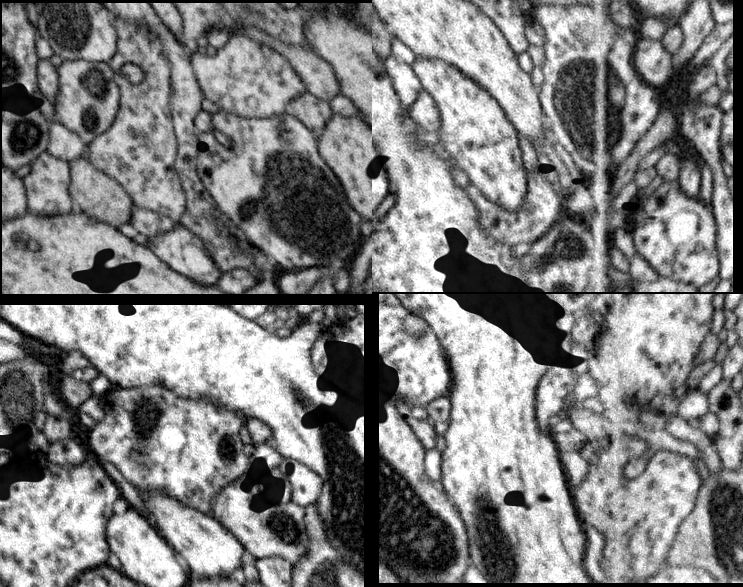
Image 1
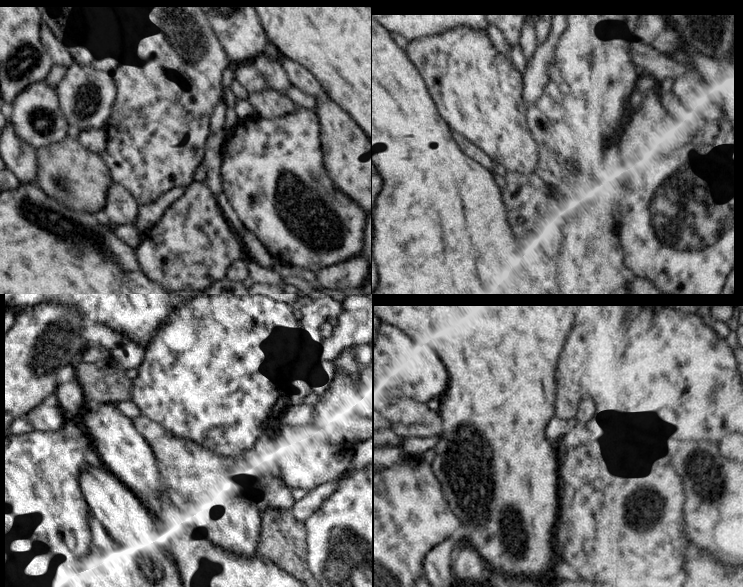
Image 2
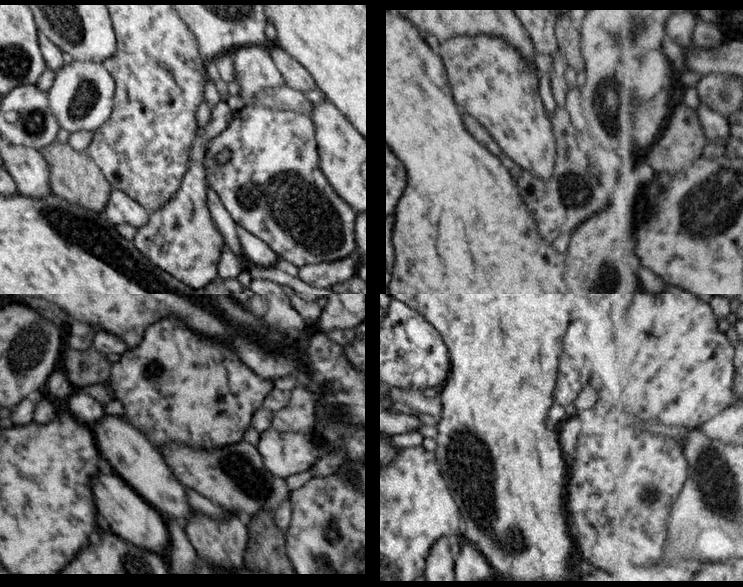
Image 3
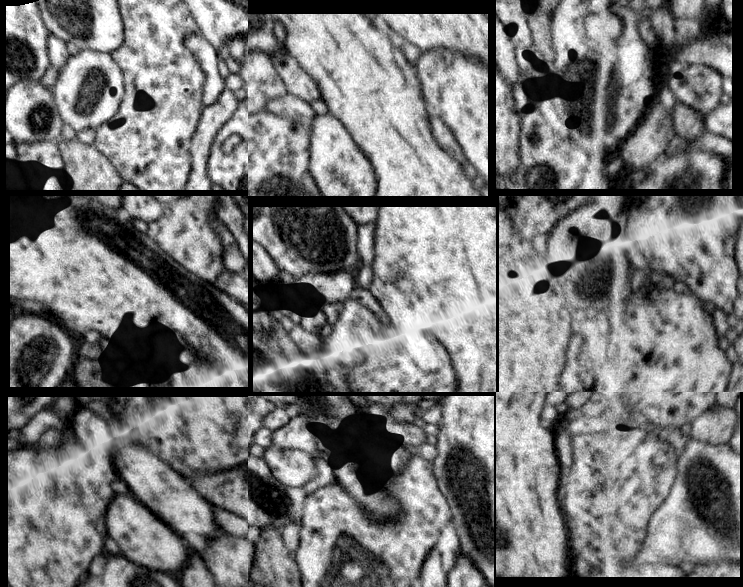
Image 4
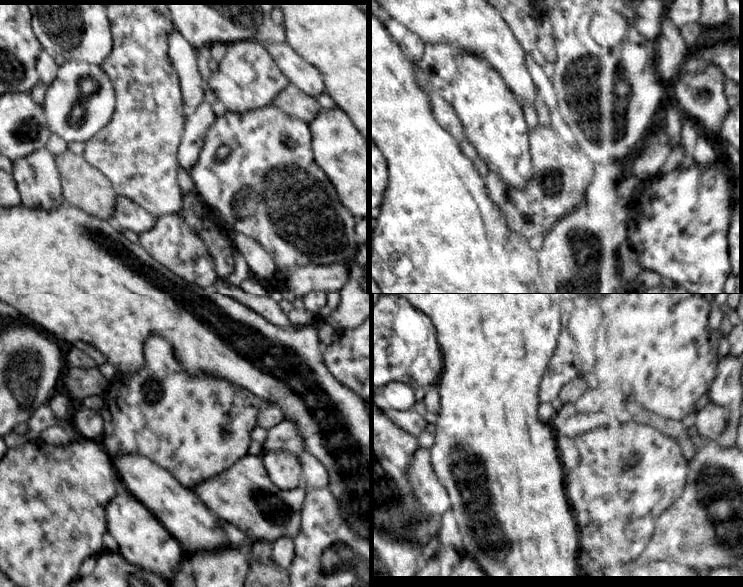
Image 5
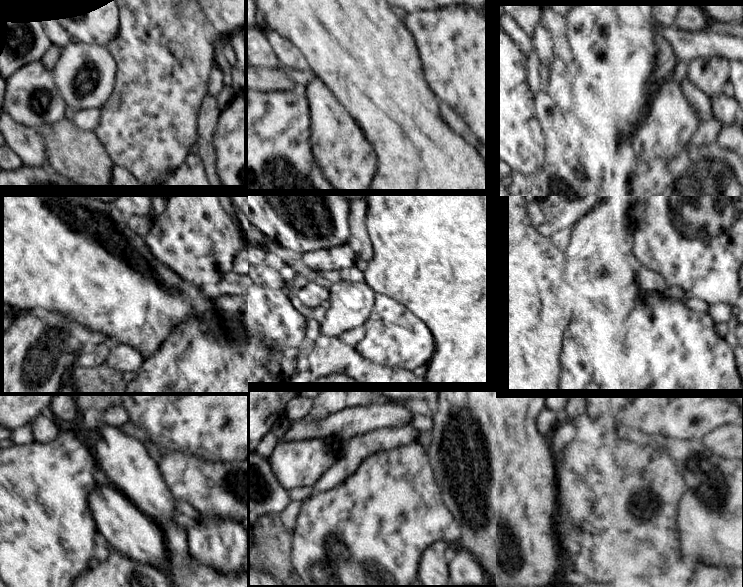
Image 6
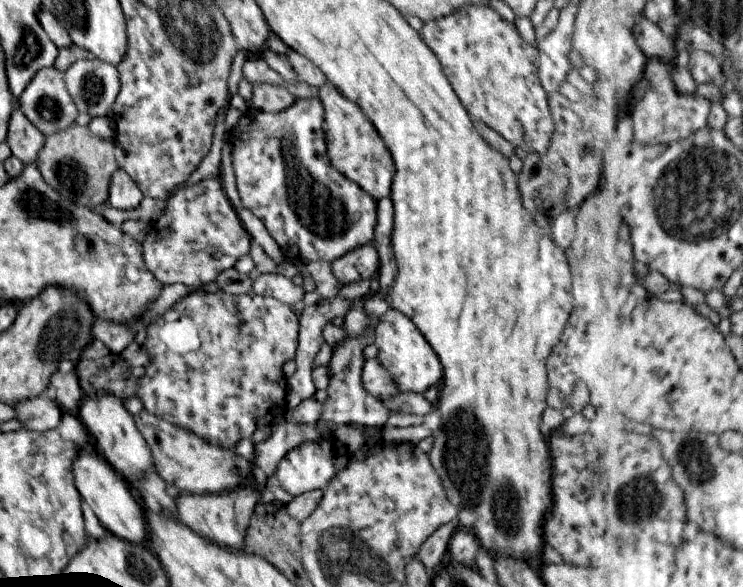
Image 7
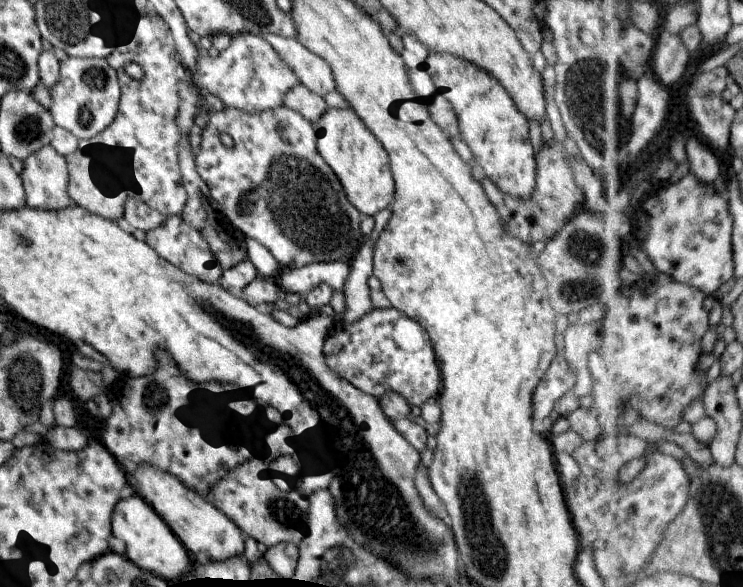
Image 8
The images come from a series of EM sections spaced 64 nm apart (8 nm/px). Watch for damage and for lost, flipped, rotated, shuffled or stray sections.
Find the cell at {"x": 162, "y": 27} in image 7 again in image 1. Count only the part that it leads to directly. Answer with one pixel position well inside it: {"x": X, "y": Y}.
{"x": 139, "y": 150}

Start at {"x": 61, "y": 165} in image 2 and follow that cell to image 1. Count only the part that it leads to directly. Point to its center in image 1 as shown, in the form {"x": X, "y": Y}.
{"x": 98, "y": 195}

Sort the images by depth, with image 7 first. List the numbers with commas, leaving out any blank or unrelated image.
7, 2, 6, 3, 4, 5, 8, 1

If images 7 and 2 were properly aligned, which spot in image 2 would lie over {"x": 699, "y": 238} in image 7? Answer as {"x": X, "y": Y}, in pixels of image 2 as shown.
{"x": 693, "y": 249}

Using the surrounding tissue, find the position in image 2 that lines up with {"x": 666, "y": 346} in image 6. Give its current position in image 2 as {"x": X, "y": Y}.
{"x": 666, "y": 353}

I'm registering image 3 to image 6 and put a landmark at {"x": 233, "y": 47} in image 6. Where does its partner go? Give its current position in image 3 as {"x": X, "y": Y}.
{"x": 234, "y": 70}

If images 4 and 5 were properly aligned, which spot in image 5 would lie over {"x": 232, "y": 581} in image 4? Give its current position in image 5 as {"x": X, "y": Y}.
{"x": 219, "y": 583}

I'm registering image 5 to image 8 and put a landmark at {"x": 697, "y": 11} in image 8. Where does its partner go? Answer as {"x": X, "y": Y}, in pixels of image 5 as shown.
{"x": 693, "y": 10}

